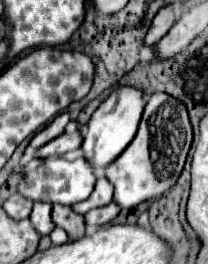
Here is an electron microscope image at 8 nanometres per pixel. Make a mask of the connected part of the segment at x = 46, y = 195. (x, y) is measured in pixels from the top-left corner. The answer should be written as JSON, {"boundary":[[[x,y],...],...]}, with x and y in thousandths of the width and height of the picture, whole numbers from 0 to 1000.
{"boundary":[[[240,595],[231,610],[212,610],[212,625],[192,625],[163,655],[144,655],[96,686],[87,731],[125,739],[154,761],[356,777],[375,761],[423,754],[433,731],[452,723],[452,701],[462,701],[462,648],[404,595],[375,595],[356,610],[327,610],[308,595]]]}

